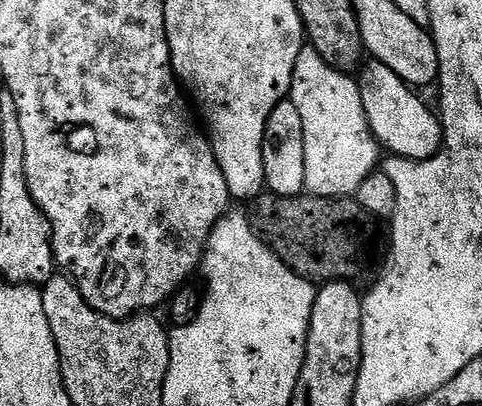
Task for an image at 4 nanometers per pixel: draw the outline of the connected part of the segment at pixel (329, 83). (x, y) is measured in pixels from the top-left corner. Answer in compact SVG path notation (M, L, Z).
M305 46L295 61L291 102L303 120L305 191L320 199L356 196L359 185L378 170L377 138L371 133L356 78L331 69L314 47Z

